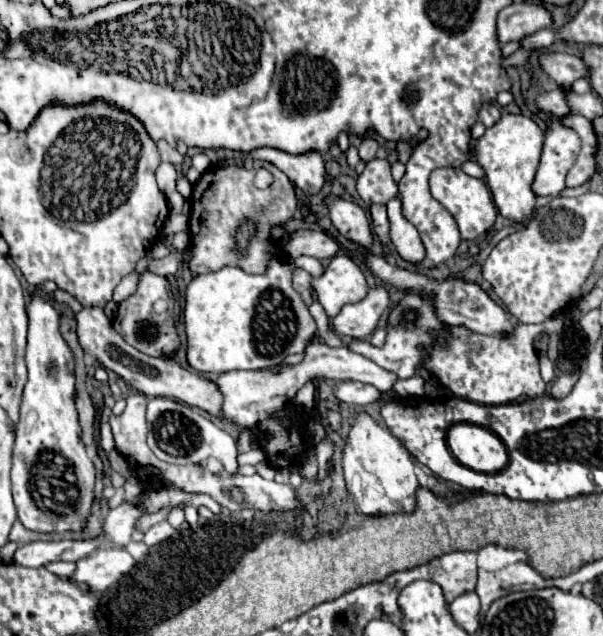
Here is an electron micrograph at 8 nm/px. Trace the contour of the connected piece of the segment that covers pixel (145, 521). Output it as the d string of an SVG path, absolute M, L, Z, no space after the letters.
M163 508L163 510L155 512L155 514L143 514L143 516L139 518L139 522L137 522L137 528L147 530L147 528L151 528L153 524L157 524L157 522L165 520L165 518L167 518L167 514L169 514L169 508Z

